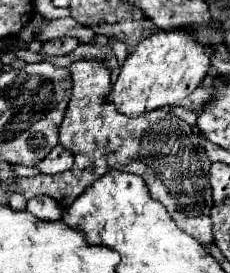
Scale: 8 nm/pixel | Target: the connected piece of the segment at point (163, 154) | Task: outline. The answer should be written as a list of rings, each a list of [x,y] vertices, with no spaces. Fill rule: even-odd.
[[[106,58],[76,60],[68,66],[72,76],[72,96],[68,102],[68,112],[60,124],[60,144],[72,150],[74,166],[68,172],[54,176],[42,176],[42,184],[36,178],[18,178],[18,192],[26,198],[32,196],[52,196],[62,208],[68,208],[84,188],[98,180],[108,168],[138,174],[146,180],[150,196],[164,204],[172,220],[180,230],[194,236],[200,244],[208,246],[212,238],[212,190],[208,182],[210,160],[198,146],[192,128],[180,120],[172,110],[160,108],[156,112],[146,112],[144,116],[124,116],[116,112],[114,104],[108,102],[110,92],[110,70]]]

